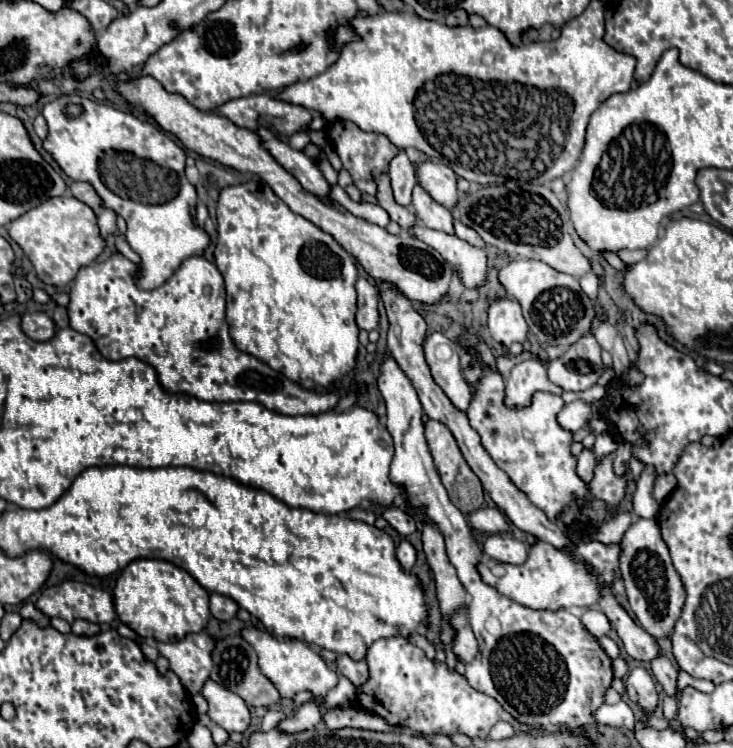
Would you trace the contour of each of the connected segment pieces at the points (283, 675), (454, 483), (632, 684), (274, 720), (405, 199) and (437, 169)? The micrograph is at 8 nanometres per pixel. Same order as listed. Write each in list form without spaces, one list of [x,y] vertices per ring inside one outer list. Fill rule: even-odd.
[[[244,627],[240,631],[240,635],[254,647],[254,651],[258,653],[260,671],[276,685],[276,689],[280,691],[280,695],[284,699],[290,699],[298,691],[310,691],[310,693],[314,693],[314,697],[322,699],[332,687],[336,687],[338,675],[334,671],[330,671],[330,667],[324,663],[324,659],[308,643],[294,641],[294,639],[278,641],[270,633],[260,631],[256,627]]]
[[[430,419],[430,421],[424,425],[424,435],[426,435],[426,441],[428,441],[428,447],[430,447],[434,465],[436,465],[436,469],[438,469],[438,473],[440,473],[442,485],[446,487],[450,501],[452,501],[462,513],[474,513],[474,511],[478,511],[478,509],[482,507],[482,503],[484,503],[482,483],[480,483],[480,479],[472,473],[472,469],[468,467],[468,463],[464,461],[464,457],[460,455],[458,443],[456,443],[454,435],[450,433],[450,429],[448,429],[444,423]]]
[[[636,667],[630,671],[626,681],[626,693],[634,703],[638,703],[640,709],[646,709],[646,711],[656,709],[656,703],[658,703],[656,685],[644,667]]]
[[[269,711],[266,713],[262,720],[262,731],[268,732],[275,728],[276,725],[286,717],[286,714],[282,711]]]
[[[400,151],[400,155],[396,155],[392,159],[390,169],[388,169],[388,177],[390,177],[390,183],[392,183],[396,203],[410,207],[412,205],[412,189],[414,189],[414,183],[416,183],[416,173],[414,173],[414,167],[408,161],[404,151]]]
[[[426,161],[418,167],[418,179],[420,185],[432,195],[432,199],[446,209],[454,209],[460,195],[456,189],[456,173],[450,167],[444,167],[440,163]]]

